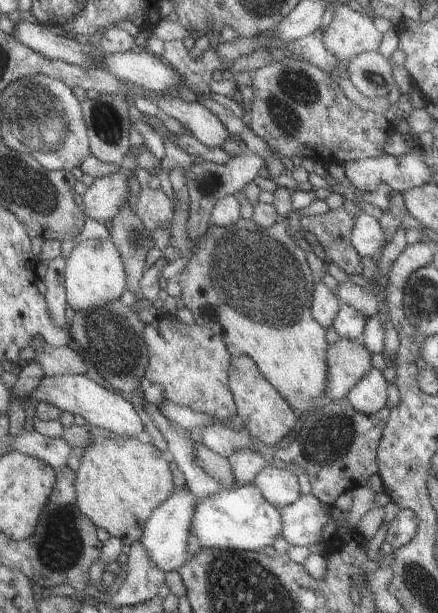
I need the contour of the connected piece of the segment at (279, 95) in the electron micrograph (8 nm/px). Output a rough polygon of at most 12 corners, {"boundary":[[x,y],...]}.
{"boundary":[[293,53],[253,71],[247,125],[283,157],[378,158],[393,131]]}

